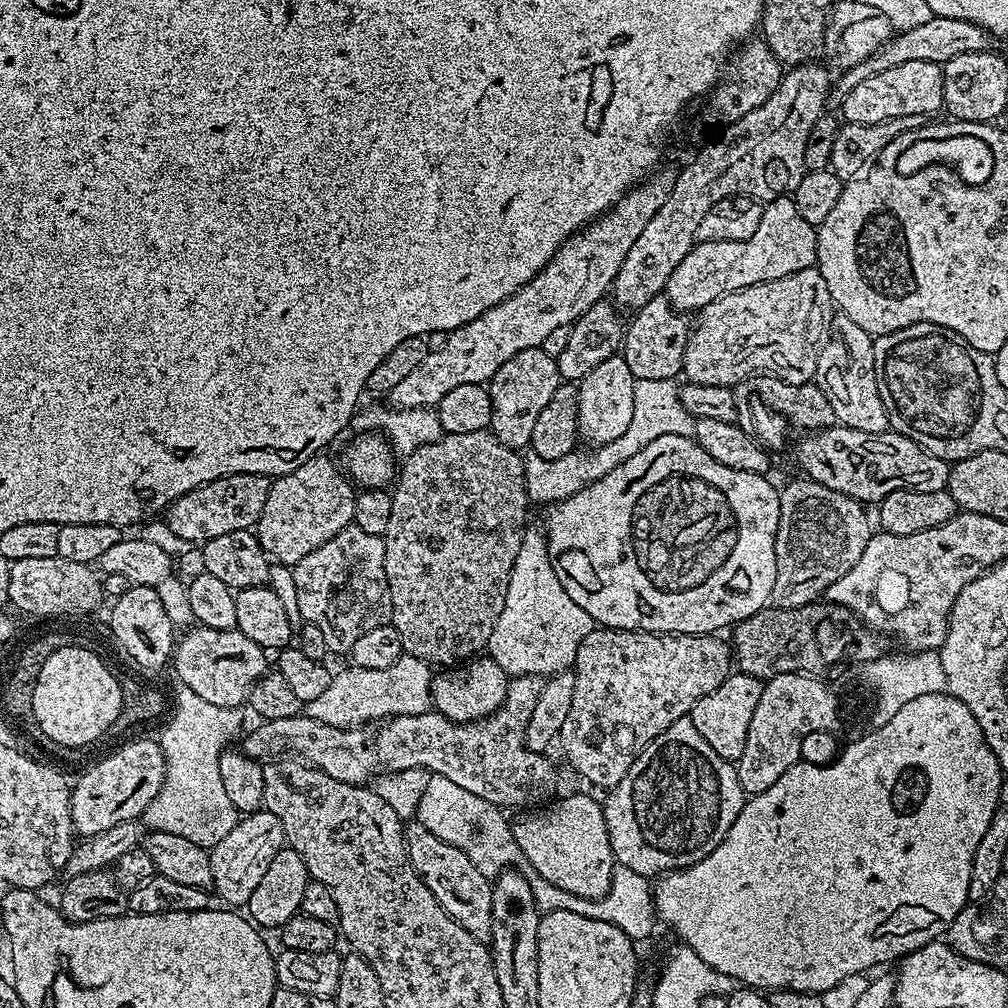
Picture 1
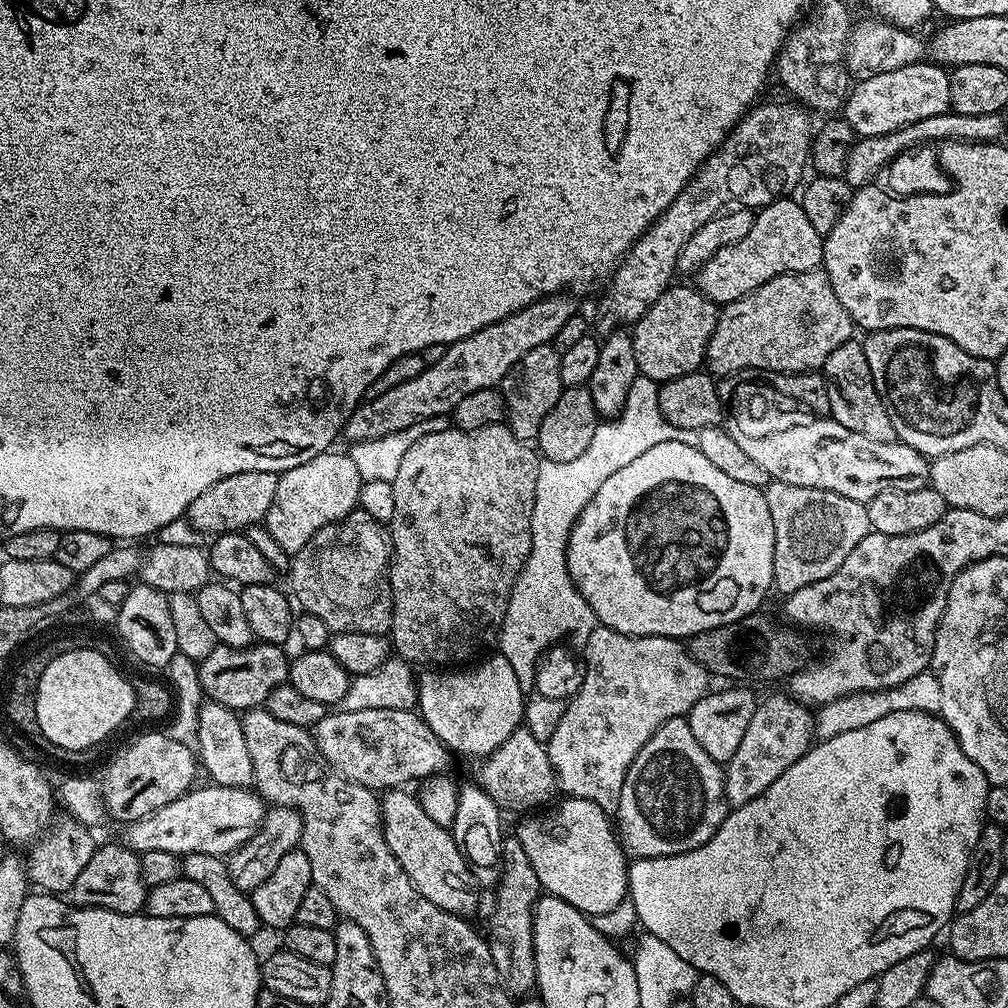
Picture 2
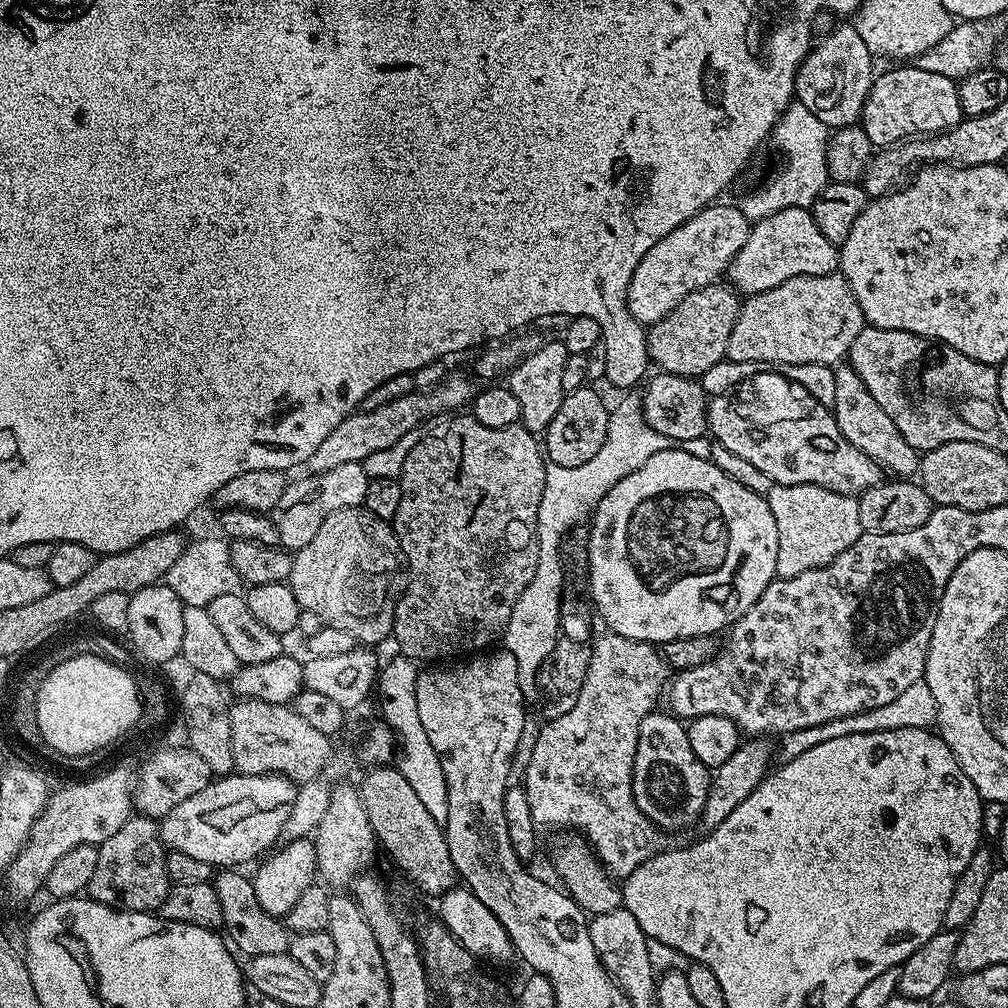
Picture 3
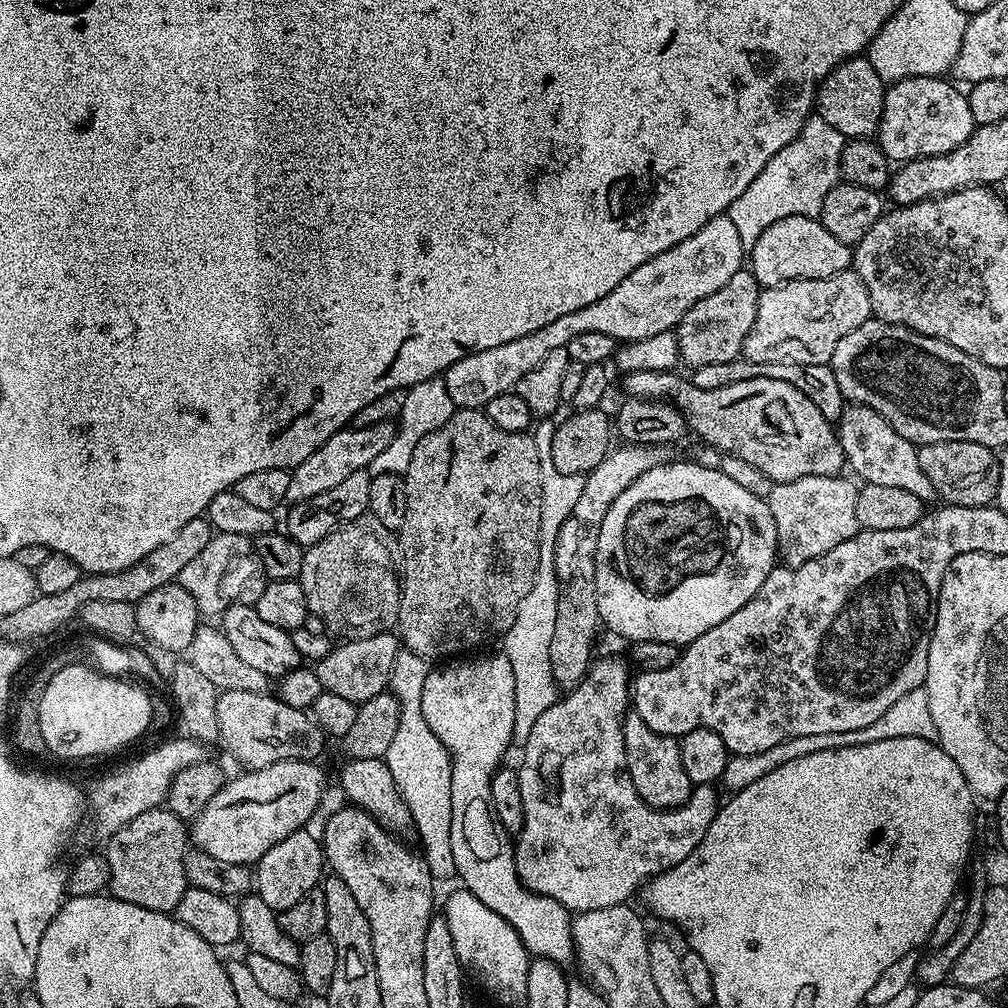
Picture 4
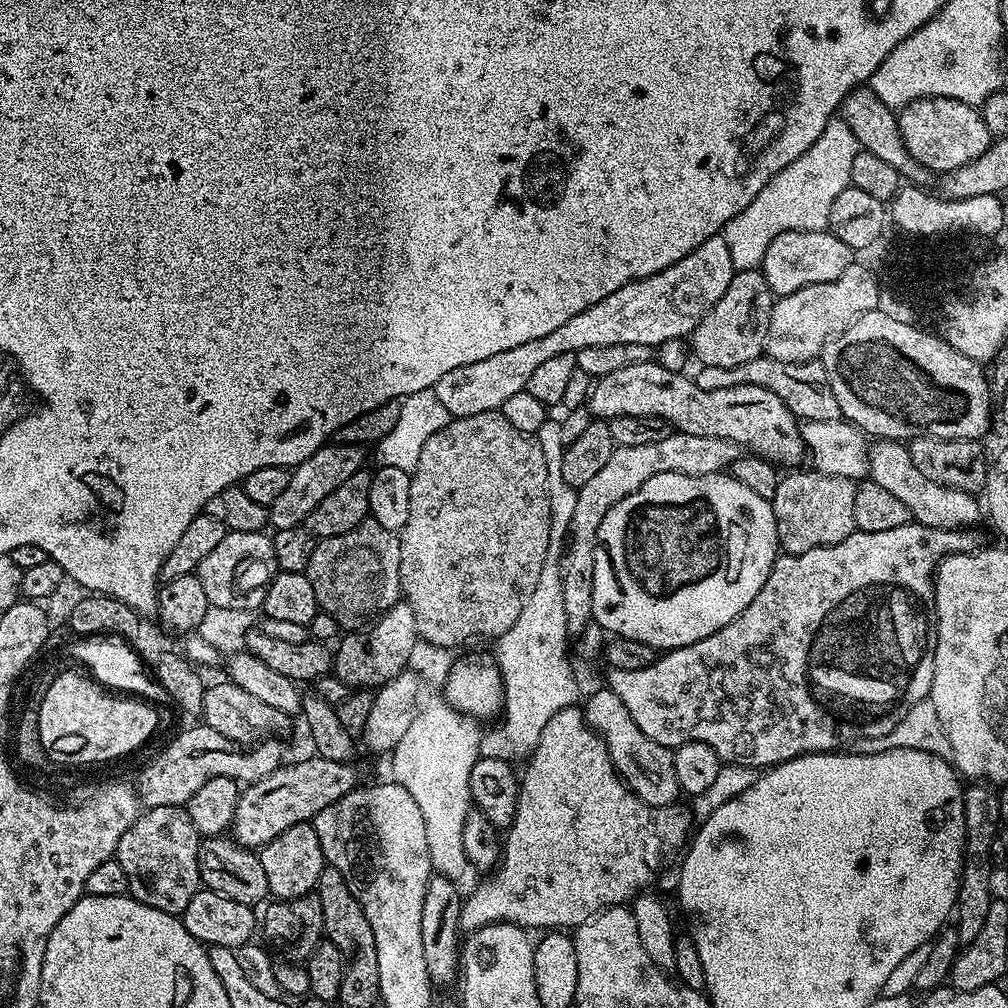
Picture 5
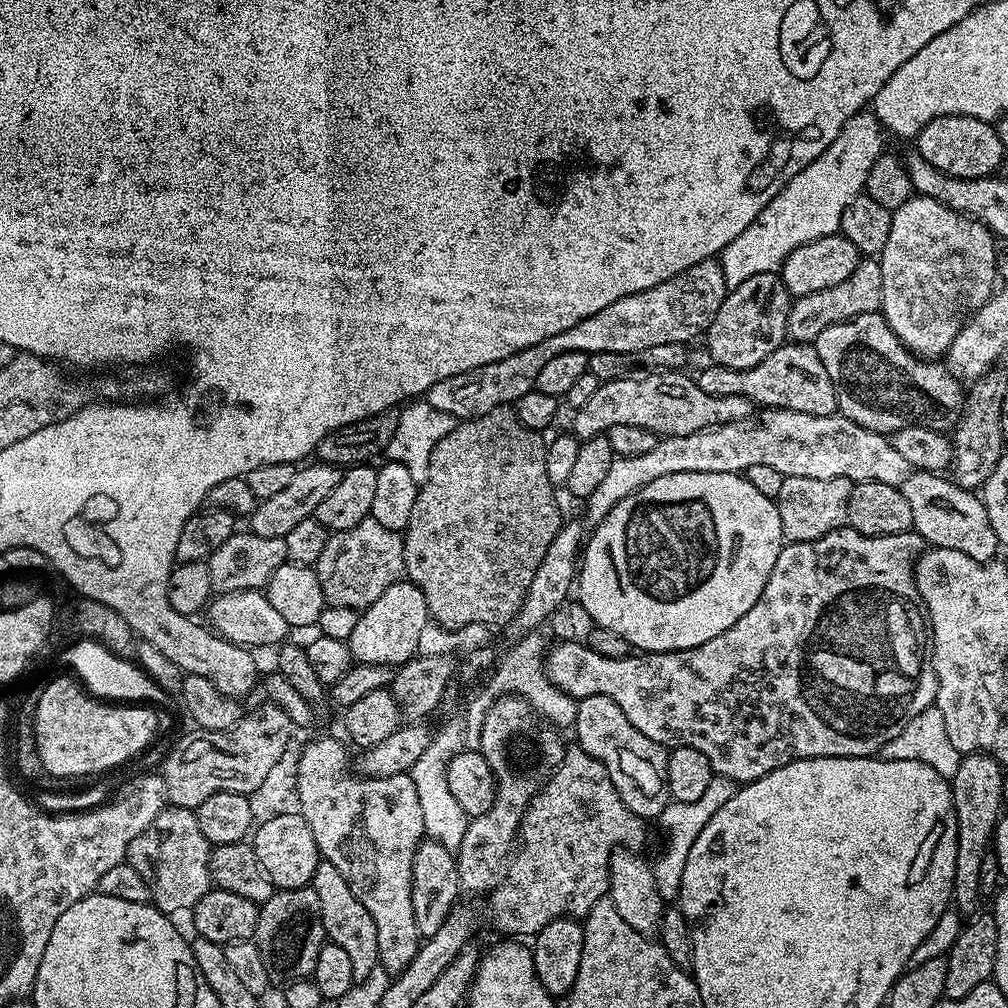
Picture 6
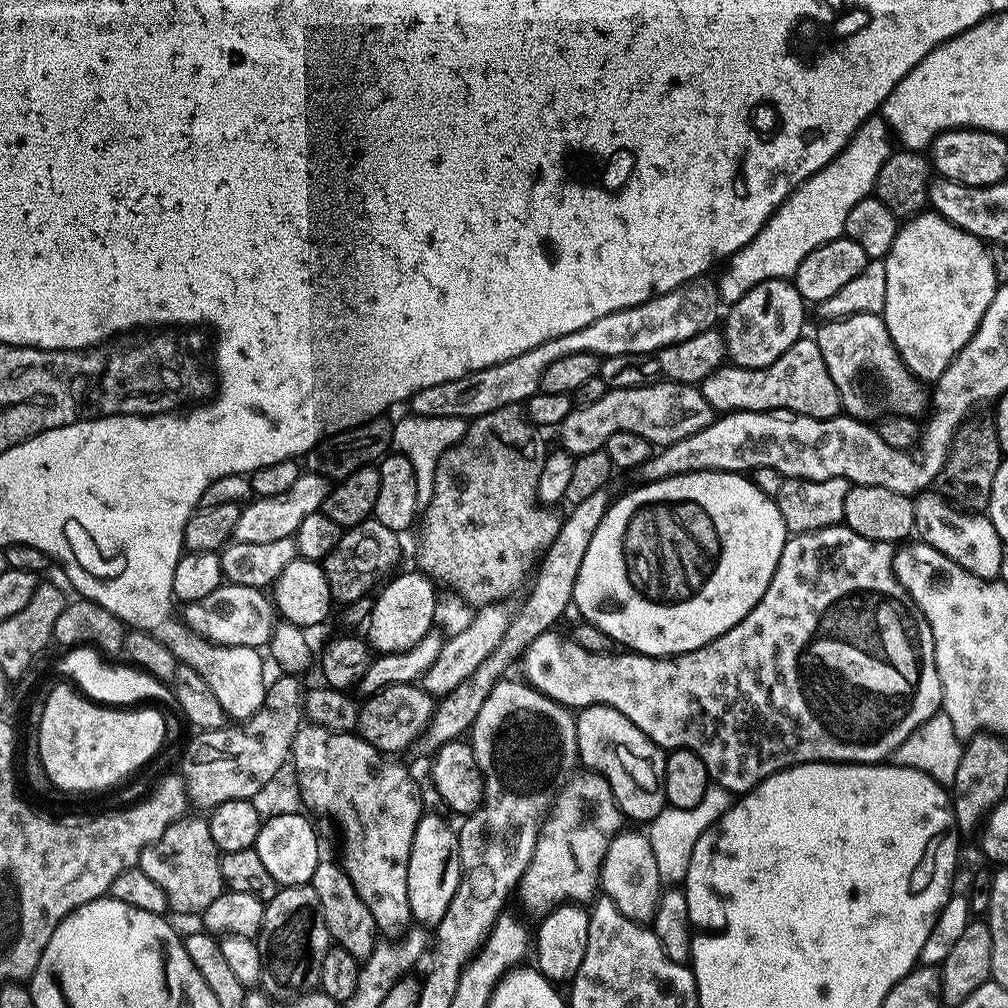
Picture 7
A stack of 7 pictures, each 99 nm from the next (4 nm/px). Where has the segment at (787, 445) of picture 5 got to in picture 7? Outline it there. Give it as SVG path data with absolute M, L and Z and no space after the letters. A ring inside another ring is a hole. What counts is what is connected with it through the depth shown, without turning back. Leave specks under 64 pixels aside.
M659 379L637 388L610 388L591 406L573 407L572 412L566 414L560 423L559 447L569 452L573 458L598 452L603 449L606 438L610 438L610 434L618 434L618 430L642 434L642 438L649 440L653 446L663 446L678 442L690 434L698 434L698 430L710 426L713 419L710 402L706 402L699 387Z

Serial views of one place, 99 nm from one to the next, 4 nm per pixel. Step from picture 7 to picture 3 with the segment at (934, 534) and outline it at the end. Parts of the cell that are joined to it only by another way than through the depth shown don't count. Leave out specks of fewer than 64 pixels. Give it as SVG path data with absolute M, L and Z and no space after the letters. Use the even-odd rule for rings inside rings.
M840 366L834 371L834 402L832 403L838 430L862 454L866 454L876 464L880 465L885 473L896 478L912 478L919 473L921 453L902 438L898 426L890 422L886 410L874 402L874 394L866 390L866 382L851 366Z

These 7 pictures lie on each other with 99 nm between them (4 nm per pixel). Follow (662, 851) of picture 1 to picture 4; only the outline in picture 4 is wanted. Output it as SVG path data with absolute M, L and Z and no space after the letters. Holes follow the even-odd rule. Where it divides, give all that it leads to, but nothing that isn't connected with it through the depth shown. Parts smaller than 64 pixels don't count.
M635 710L629 711L624 717L623 726L628 773L634 782L634 790L638 790L640 797L651 808L679 808L687 805L693 795L694 785L682 766L679 743L673 737L650 730Z

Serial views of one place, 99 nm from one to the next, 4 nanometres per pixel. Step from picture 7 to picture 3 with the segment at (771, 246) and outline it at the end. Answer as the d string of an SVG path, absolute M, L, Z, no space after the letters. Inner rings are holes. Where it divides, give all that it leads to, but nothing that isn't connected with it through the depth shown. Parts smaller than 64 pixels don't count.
M799 102L789 104L784 115L774 129L774 140L780 143L784 151L784 165L772 176L772 181L761 192L752 192L738 200L742 214L750 222L765 220L768 216L778 214L778 210L787 208L811 209L814 198L829 184L828 171L826 170L826 146L830 129L806 106Z

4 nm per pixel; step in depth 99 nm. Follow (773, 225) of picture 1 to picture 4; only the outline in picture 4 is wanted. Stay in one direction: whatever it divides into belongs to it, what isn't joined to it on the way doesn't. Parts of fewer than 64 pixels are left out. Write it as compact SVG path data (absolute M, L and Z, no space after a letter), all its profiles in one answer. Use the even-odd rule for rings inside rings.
M815 216L782 218L774 222L774 226L766 226L750 250L750 270L761 289L773 288L791 280L830 278L839 272L849 271L853 264L853 249L838 242L838 238L834 238L834 234L830 234L830 230L826 230Z

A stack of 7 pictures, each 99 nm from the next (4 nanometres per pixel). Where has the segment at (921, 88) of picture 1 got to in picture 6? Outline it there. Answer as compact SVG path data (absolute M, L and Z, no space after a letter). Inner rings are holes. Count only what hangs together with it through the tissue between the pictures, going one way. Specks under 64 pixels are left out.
M943 116L934 118L914 138L915 151L930 162L930 166L938 166L948 176L958 178L982 178L992 176L995 168L1003 162L1006 149L998 142L995 127L989 121L970 118L969 116Z

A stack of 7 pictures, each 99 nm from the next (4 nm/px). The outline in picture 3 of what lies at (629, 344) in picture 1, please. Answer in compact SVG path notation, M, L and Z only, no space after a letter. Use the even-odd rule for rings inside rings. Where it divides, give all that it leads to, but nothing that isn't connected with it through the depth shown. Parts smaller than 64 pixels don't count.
M720 282L686 294L666 318L647 329L649 361L662 372L704 378L720 359L723 361L728 355L730 330L734 330L741 303L741 297Z

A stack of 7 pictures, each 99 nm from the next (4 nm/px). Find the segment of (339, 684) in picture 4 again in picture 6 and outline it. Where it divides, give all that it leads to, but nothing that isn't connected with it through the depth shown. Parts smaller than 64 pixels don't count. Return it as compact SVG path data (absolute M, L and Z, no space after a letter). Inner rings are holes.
M401 578L391 584L369 608L359 613L352 633L346 636L346 643L352 652L352 659L358 664L386 664L399 666L411 660L418 653L418 637L430 623L426 598L412 581Z

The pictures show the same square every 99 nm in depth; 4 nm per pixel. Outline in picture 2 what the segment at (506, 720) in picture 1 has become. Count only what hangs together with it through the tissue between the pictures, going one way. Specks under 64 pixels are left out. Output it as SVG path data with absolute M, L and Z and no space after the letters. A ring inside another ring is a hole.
M408 709L332 710L314 729L316 750L331 771L373 790L391 790L408 786L411 780L423 781L445 771L450 753L448 747L430 730L419 711ZM521 726L502 742L491 754L483 757L478 783L489 798L505 813L528 814L547 805L552 795L557 795L556 771L548 757L548 749L534 738L531 727Z

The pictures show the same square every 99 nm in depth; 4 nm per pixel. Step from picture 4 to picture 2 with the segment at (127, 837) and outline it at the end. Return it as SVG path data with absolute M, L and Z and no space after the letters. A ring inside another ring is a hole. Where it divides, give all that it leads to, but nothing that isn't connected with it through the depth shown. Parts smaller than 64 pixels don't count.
M122 842L101 843L74 881L74 886L70 889L70 900L77 908L101 908L134 916L144 912L148 890L149 887L142 878L142 866L137 853L131 852Z

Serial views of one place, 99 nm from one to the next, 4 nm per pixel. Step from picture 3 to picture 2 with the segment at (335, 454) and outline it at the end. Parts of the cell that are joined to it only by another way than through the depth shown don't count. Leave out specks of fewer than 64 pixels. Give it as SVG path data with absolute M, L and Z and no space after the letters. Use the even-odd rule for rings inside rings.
M557 294L536 300L530 306L447 345L439 353L436 361L429 363L410 382L394 386L373 400L365 399L359 408L355 408L344 424L343 439L355 446L371 440L387 440L415 426L419 420L432 420L435 416L447 417L474 390L496 388L500 379L510 371L530 350L543 344L552 344L558 330L562 330L566 318L577 315L578 308L571 300L571 295ZM444 352L444 353L443 353Z

